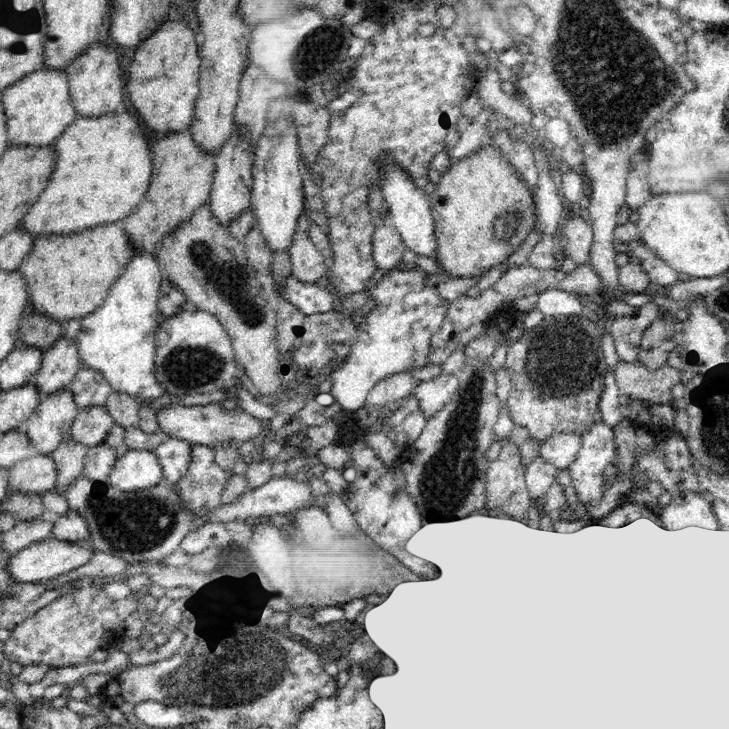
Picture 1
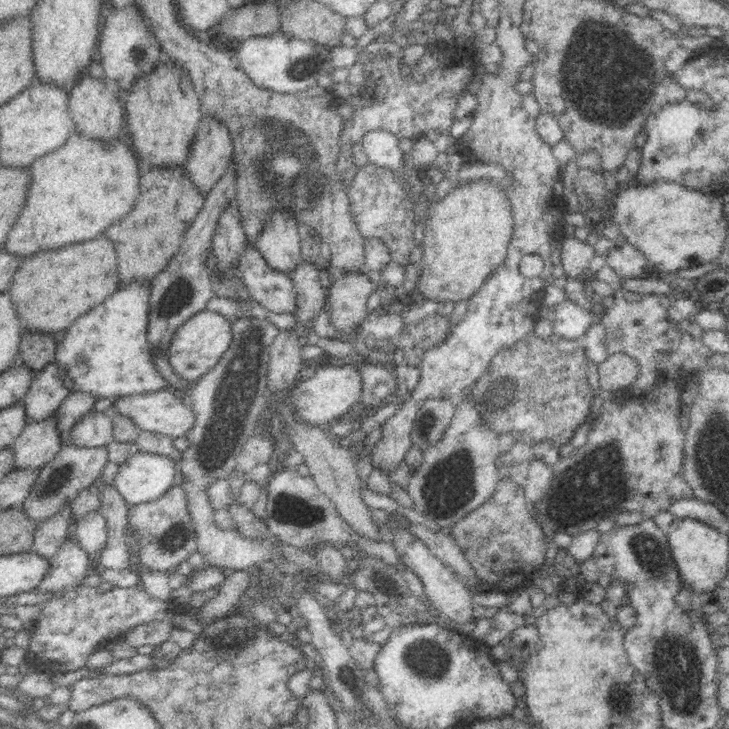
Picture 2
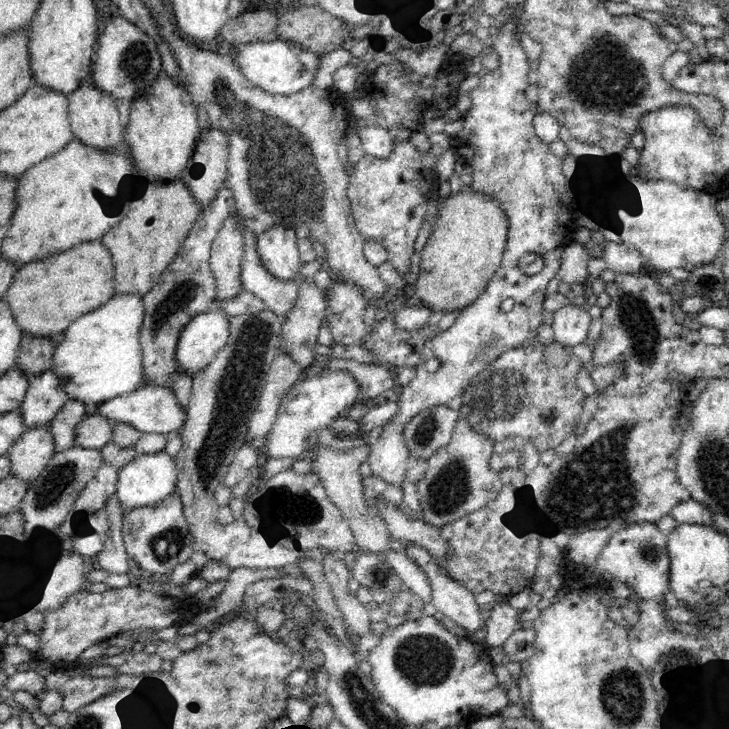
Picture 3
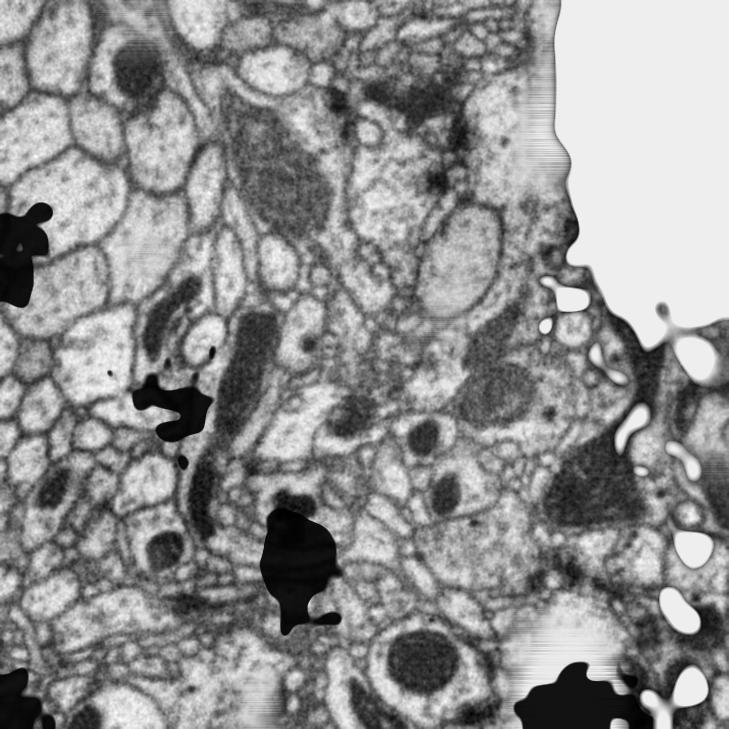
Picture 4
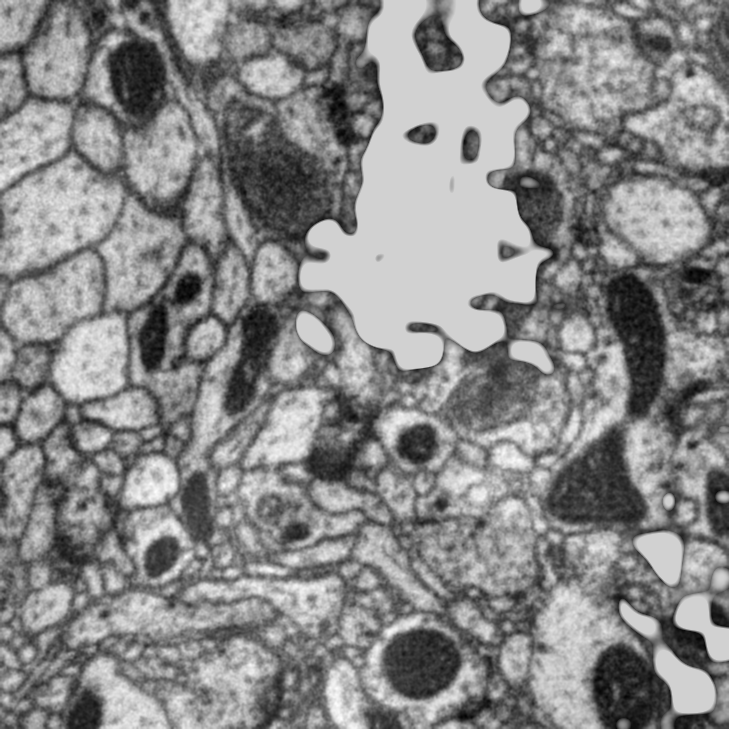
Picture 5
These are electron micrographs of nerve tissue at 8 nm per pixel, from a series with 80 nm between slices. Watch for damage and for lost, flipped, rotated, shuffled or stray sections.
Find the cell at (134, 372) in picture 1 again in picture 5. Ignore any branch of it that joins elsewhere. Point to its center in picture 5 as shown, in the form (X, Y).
(91, 365)

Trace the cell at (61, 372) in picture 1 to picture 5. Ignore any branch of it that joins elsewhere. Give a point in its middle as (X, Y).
(43, 410)

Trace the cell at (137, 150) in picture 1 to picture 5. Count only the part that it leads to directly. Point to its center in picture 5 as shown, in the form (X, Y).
(50, 214)

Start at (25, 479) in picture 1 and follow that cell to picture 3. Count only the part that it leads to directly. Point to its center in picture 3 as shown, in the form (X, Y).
(8, 498)

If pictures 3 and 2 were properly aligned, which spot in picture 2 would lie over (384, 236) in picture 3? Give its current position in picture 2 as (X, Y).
(384, 236)

